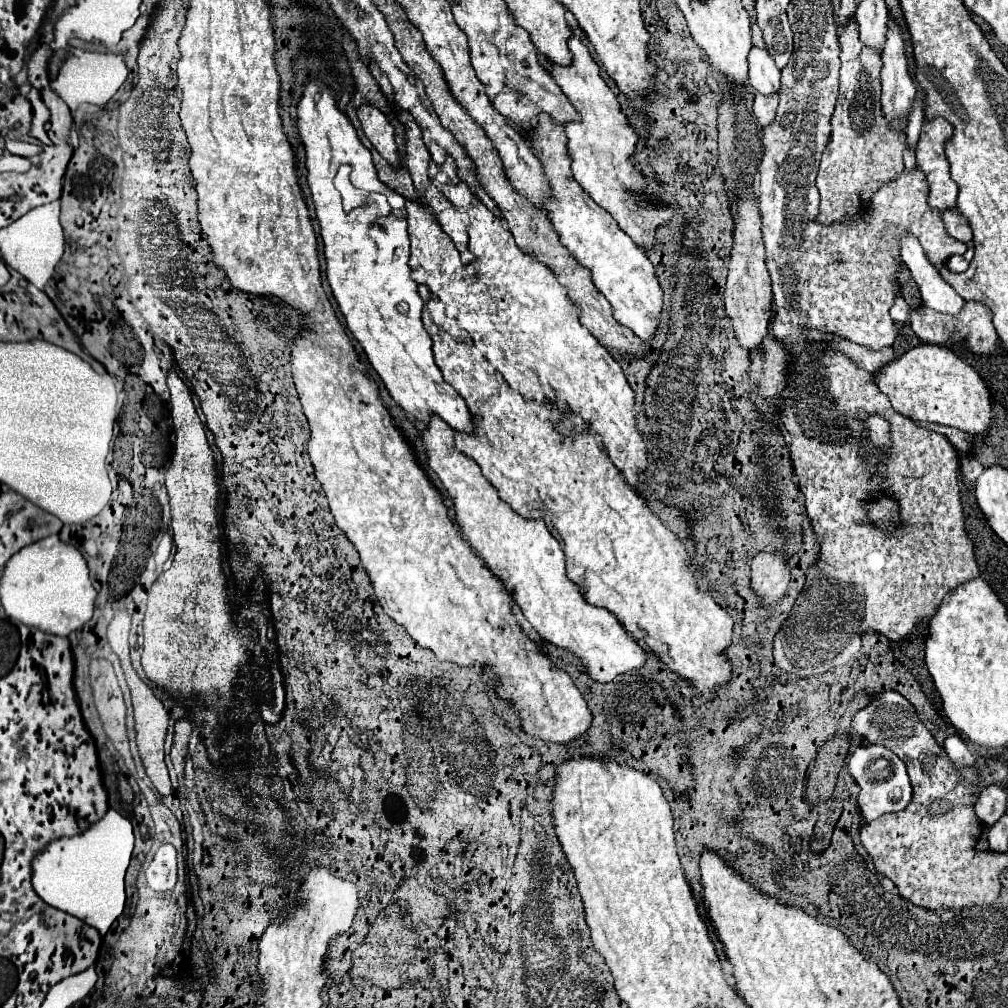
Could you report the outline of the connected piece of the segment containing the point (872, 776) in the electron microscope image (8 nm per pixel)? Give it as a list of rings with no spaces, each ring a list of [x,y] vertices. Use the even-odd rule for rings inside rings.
[[[864,744],[858,746],[848,760],[848,774],[856,780],[856,784],[860,786],[860,794],[858,794],[858,808],[860,814],[864,818],[866,824],[870,824],[872,820],[884,816],[886,812],[900,812],[908,806],[910,798],[912,798],[912,786],[906,774],[906,766],[904,762],[888,748],[882,746],[874,746],[874,744]]]

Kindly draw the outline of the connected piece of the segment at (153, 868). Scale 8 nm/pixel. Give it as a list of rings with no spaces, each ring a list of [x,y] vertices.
[[[172,844],[160,846],[154,860],[146,868],[146,878],[152,890],[172,890],[176,886],[176,872],[178,872],[178,852]]]

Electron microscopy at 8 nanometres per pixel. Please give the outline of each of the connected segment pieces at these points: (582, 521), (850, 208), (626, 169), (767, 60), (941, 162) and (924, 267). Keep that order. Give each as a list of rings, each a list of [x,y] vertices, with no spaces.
[[[434,294],[424,304],[424,328],[434,342],[434,358],[444,380],[466,400],[472,414],[474,430],[470,434],[454,430],[454,446],[482,468],[482,474],[494,484],[498,496],[518,514],[526,518],[542,518],[546,522],[548,530],[564,546],[568,578],[584,588],[590,604],[608,608],[626,630],[628,626],[638,626],[646,646],[654,650],[670,670],[692,680],[704,698],[712,698],[716,686],[730,680],[730,664],[722,656],[722,650],[732,642],[734,620],[710,594],[696,586],[684,544],[624,482],[586,422],[582,422],[582,418],[578,418],[556,392],[554,398],[526,400],[520,392],[512,390],[486,358],[476,356],[470,338],[448,332],[444,304],[438,302]]]
[[[850,20],[840,34],[840,96],[832,114],[832,134],[822,152],[816,188],[820,190],[820,212],[816,222],[856,222],[866,214],[872,196],[882,186],[894,182],[904,170],[904,130],[890,130],[880,110],[880,54],[862,46],[858,38],[858,24]]]
[[[572,36],[568,40],[568,48],[572,52],[572,62],[568,66],[558,66],[556,62],[550,62],[546,58],[540,58],[538,62],[550,72],[554,82],[560,86],[560,90],[566,94],[566,98],[580,114],[578,122],[564,124],[564,132],[568,136],[566,146],[568,146],[568,156],[572,160],[574,178],[590,194],[590,198],[598,202],[598,206],[602,206],[614,216],[618,226],[626,230],[626,234],[640,248],[652,248],[654,230],[660,224],[668,224],[672,212],[642,202],[640,192],[644,188],[644,178],[640,176],[638,168],[632,164],[638,134],[628,126],[626,116],[622,114],[614,92],[602,80],[600,68],[592,60],[586,44],[580,42],[576,36]]]
[[[752,48],[750,56],[748,56],[748,64],[750,64],[748,82],[756,88],[756,92],[760,92],[764,96],[778,94],[778,90],[780,90],[780,70],[776,68],[772,56],[766,50]]]
[[[944,118],[926,120],[916,146],[916,166],[924,172],[930,186],[928,204],[940,212],[956,208],[958,196],[958,184],[950,178],[948,160],[944,156],[944,142],[950,134],[952,126]]]
[[[906,236],[902,240],[902,260],[920,288],[924,306],[950,316],[958,316],[962,312],[966,300],[962,300],[962,296],[948,286],[940,272],[928,262],[920,242],[914,236]]]

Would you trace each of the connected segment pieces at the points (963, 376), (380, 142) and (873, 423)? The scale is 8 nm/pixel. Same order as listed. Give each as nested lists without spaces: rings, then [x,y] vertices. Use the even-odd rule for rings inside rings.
[[[922,344],[916,348],[910,348],[906,354],[900,358],[888,362],[882,366],[876,374],[874,380],[878,388],[890,398],[892,408],[904,414],[906,418],[914,422],[937,423],[964,430],[968,434],[982,434],[992,420],[992,392],[986,384],[986,380],[962,358],[958,358],[950,348],[946,346],[930,346]]]
[[[364,104],[358,108],[358,120],[362,124],[364,134],[374,144],[374,148],[392,164],[398,168],[398,156],[396,156],[396,142],[394,142],[394,128],[388,122],[386,114],[378,108]]]
[[[872,414],[862,422],[862,426],[868,432],[868,440],[874,448],[888,452],[892,448],[892,436],[890,436],[890,422],[884,420],[880,414]]]

